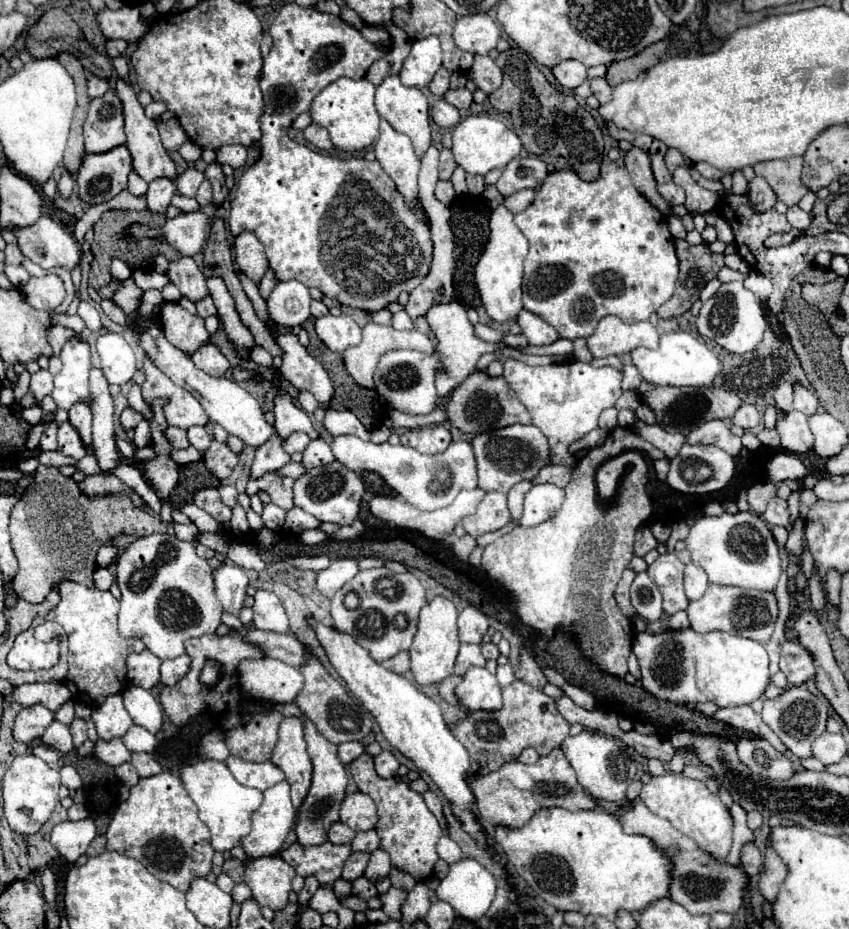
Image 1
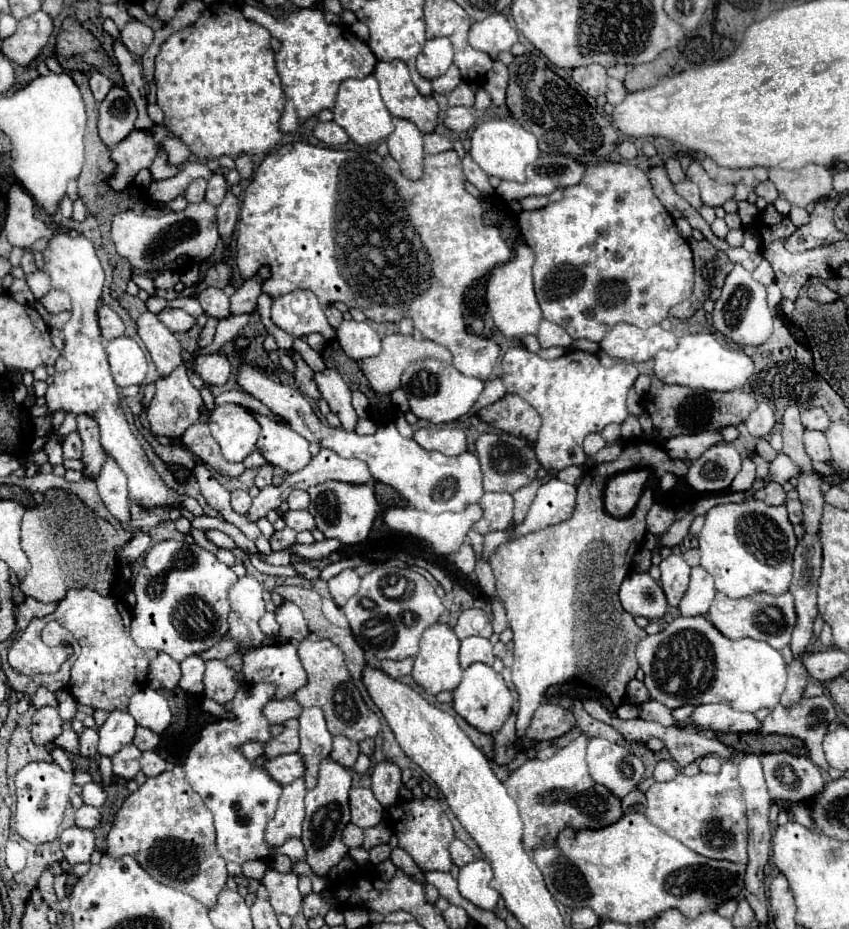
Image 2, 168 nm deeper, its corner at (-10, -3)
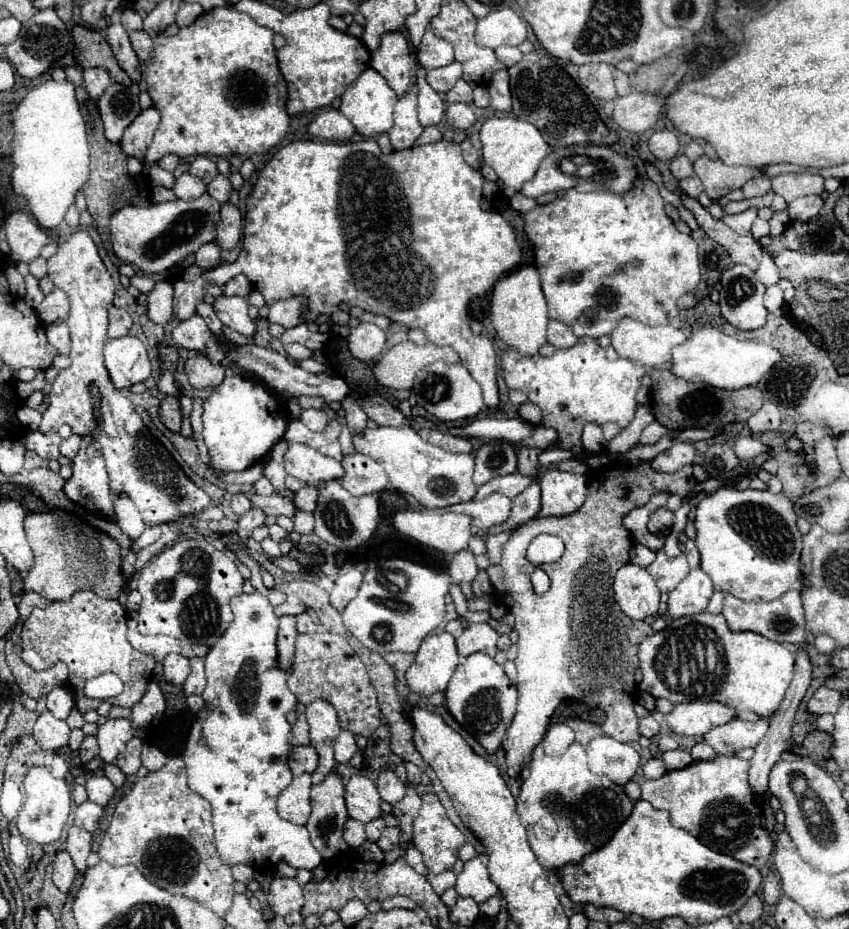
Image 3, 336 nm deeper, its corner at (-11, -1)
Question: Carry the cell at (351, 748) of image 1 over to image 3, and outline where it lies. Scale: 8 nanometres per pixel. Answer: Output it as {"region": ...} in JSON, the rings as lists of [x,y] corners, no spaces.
{"region":[[[349,731],[339,733],[333,749],[335,749],[335,761],[337,763],[349,763],[349,759],[359,751],[359,747],[355,743],[355,735]]]}

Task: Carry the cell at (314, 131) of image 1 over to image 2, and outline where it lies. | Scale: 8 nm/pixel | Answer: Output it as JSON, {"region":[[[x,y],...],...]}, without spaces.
{"region":[[[326,121],[326,123],[318,123],[314,127],[314,135],[316,139],[320,139],[322,143],[326,143],[328,147],[340,147],[340,145],[346,145],[348,143],[348,135],[346,131],[336,125],[334,121]]]}

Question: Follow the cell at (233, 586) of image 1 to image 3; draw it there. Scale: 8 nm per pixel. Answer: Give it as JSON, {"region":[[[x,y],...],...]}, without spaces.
{"region":[[[243,593],[231,599],[231,609],[235,613],[229,629],[219,637],[205,657],[207,687],[203,691],[205,709],[199,711],[199,719],[193,723],[189,741],[183,751],[183,761],[187,765],[189,789],[205,797],[213,807],[213,827],[215,827],[215,847],[219,857],[227,865],[257,865],[271,861],[287,861],[295,869],[315,869],[321,865],[323,857],[309,841],[309,831],[303,825],[289,823],[281,819],[275,811],[275,801],[279,793],[291,783],[293,775],[287,767],[287,755],[291,753],[291,725],[287,723],[287,713],[295,709],[297,699],[287,689],[287,671],[281,671],[277,663],[277,627],[279,619],[273,613],[271,603],[261,593]]]}

